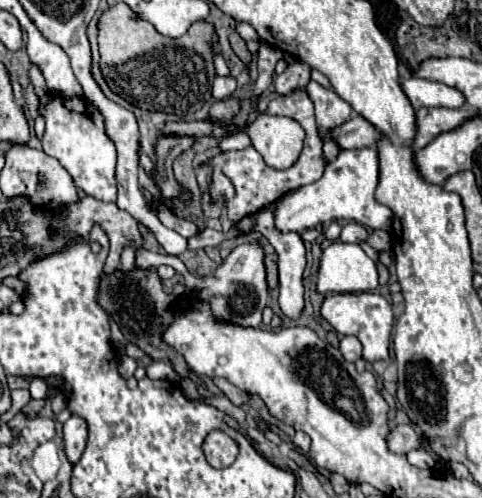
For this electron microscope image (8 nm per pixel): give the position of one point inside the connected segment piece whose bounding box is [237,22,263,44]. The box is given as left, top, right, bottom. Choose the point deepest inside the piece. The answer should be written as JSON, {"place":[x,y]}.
{"place":[245,31]}

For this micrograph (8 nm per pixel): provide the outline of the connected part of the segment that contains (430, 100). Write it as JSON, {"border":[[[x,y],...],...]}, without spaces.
{"border":[[[407,78],[407,80],[401,80],[401,88],[415,110],[423,106],[461,108],[465,104],[465,98],[459,90],[449,88],[441,82],[431,82],[423,78]]]}

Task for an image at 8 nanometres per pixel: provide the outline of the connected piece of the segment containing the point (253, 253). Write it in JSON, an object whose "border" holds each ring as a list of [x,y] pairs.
{"border":[[[241,244],[237,246],[223,264],[215,270],[213,276],[191,276],[184,263],[176,256],[168,254],[153,253],[143,248],[136,251],[135,265],[141,269],[148,270],[158,268],[160,265],[171,265],[176,272],[184,277],[185,286],[191,294],[209,300],[213,306],[213,314],[225,322],[243,324],[243,326],[261,326],[261,312],[269,304],[269,292],[265,282],[265,266],[263,266],[263,252],[257,244]]]}

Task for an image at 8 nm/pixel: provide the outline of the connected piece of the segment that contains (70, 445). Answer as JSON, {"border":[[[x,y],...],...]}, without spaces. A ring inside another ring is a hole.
{"border":[[[71,416],[63,424],[63,438],[65,438],[65,454],[75,464],[87,444],[87,422],[81,416]]]}

